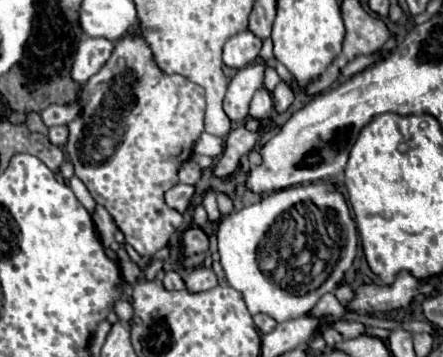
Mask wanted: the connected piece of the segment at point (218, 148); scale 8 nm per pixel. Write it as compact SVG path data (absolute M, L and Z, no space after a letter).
M203 133L199 137L199 141L195 143L195 153L209 155L209 157L221 157L221 153L223 153L223 139L215 137L215 135L209 135L209 133Z

